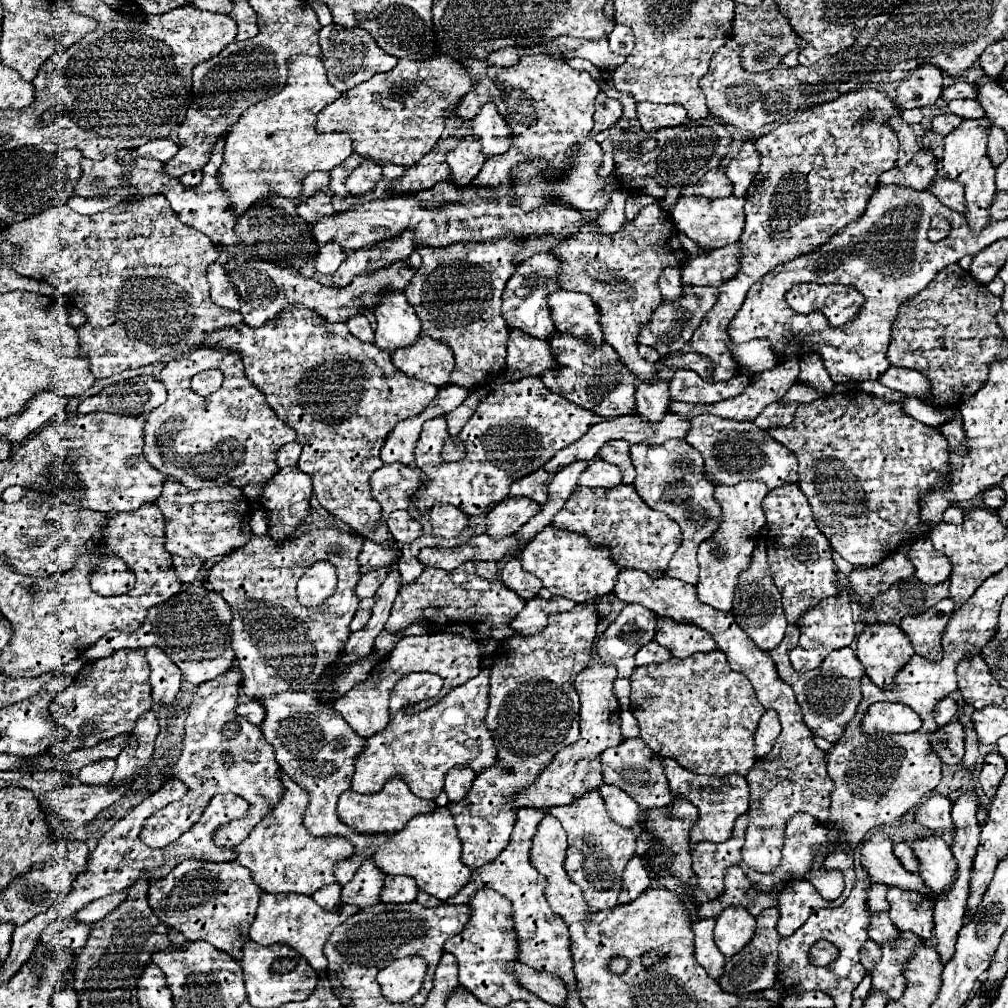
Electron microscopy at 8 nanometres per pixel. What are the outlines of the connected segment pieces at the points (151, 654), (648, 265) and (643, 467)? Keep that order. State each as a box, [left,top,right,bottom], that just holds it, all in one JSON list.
[[147,649,183,719],[555,205,689,381],[629,439,723,585]]

